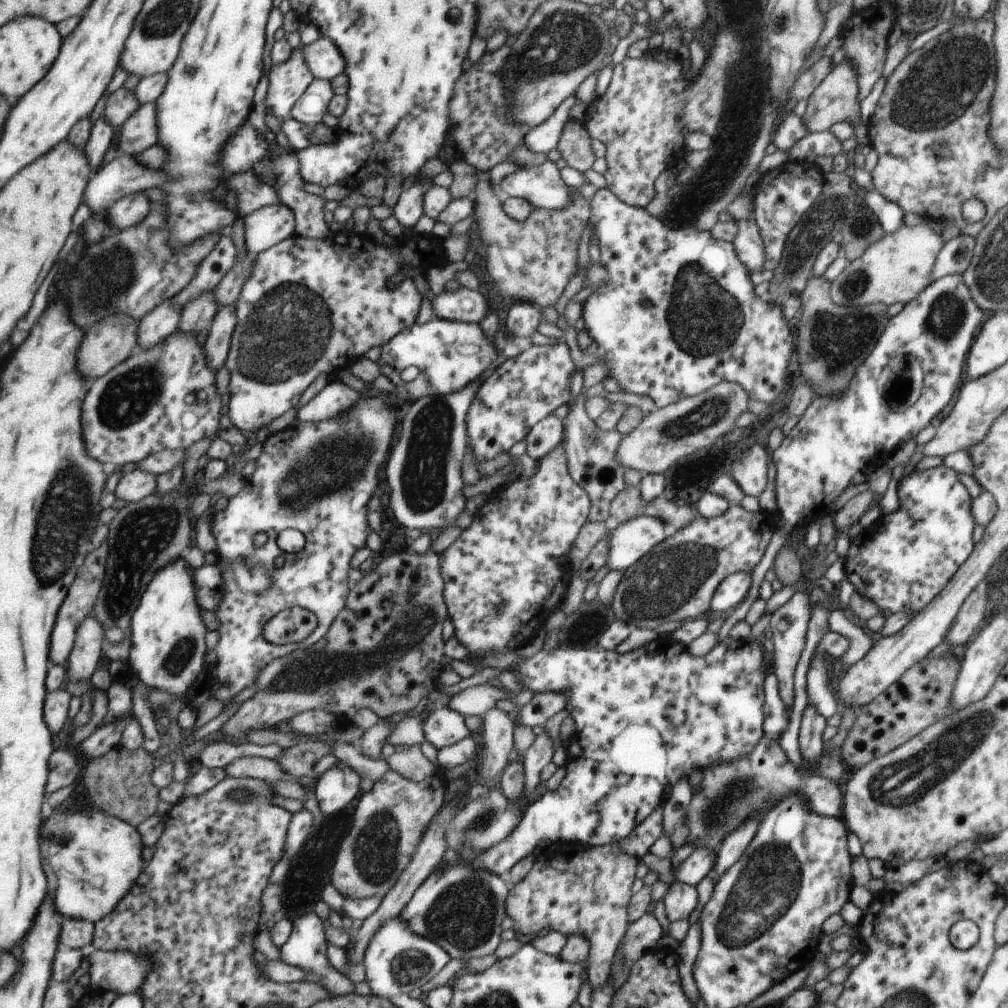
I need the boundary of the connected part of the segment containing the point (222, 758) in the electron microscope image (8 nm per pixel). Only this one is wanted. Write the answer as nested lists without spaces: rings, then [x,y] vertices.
[[[245,741],[241,745],[228,742],[210,743],[201,754],[200,762],[203,767],[212,769],[226,769],[236,760],[245,757],[267,757],[279,762],[286,749],[278,744],[258,746],[254,742]]]

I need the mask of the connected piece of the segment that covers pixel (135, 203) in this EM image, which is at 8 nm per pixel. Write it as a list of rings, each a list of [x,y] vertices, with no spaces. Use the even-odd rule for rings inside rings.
[[[146,194],[126,196],[114,208],[108,210],[110,226],[114,226],[114,230],[126,230],[130,226],[136,226],[148,218],[150,210],[152,210],[152,202]]]

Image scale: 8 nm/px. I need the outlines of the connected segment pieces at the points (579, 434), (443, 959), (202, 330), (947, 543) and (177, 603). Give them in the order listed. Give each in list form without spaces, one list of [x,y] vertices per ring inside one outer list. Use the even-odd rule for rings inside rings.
[[[582,394],[576,403],[569,407],[569,414],[563,420],[565,452],[568,456],[568,470],[573,480],[586,490],[593,500],[590,521],[605,522],[611,516],[609,507],[618,492],[625,488],[625,468],[615,460],[615,449],[621,442],[622,435],[618,430],[602,431],[595,426],[585,410],[586,399]]]
[[[399,916],[380,928],[368,944],[363,959],[365,981],[375,997],[389,999],[401,994],[422,994],[422,986],[453,960],[437,943],[410,930]]]
[[[215,292],[198,298],[186,306],[179,330],[182,333],[197,335],[206,342],[219,314],[219,308],[220,306],[215,300]]]
[[[945,465],[936,466],[924,472],[904,475],[898,485],[898,509],[891,514],[882,515],[851,540],[844,564],[847,578],[854,584],[856,591],[875,603],[880,615],[885,618],[892,613],[907,611],[910,615],[916,615],[925,609],[940,596],[974,550],[972,530],[975,518],[974,514],[970,514],[970,494],[960,482],[956,482],[954,470]]]
[[[184,558],[162,570],[152,582],[133,619],[132,648],[129,657],[132,670],[138,674],[140,681],[148,684],[148,686],[168,691],[168,693],[178,697],[186,695],[202,679],[209,652],[206,634],[209,634],[210,631],[208,626],[204,624],[204,618],[202,618],[203,609],[200,604],[200,595],[197,594],[196,576],[196,567],[190,568],[184,562]]]

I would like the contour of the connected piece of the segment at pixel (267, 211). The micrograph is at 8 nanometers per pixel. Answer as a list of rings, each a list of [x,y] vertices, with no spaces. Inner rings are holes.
[[[284,203],[258,209],[244,220],[246,244],[254,256],[297,235],[297,215]]]

